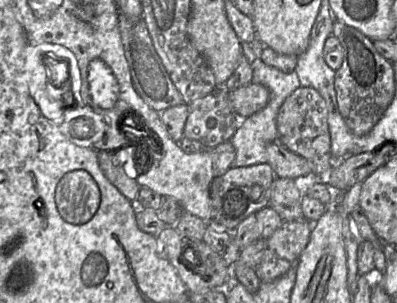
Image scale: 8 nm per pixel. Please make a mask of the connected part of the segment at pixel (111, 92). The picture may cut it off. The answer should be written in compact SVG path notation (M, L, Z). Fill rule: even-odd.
M93 59L89 63L88 80L94 105L111 109L119 94L118 84L111 69L101 59Z

